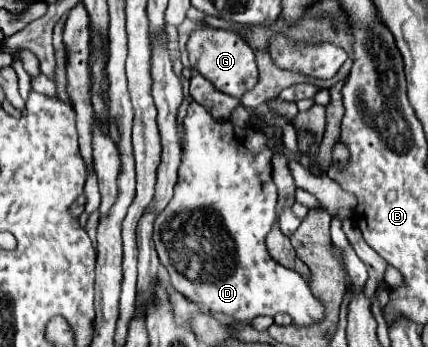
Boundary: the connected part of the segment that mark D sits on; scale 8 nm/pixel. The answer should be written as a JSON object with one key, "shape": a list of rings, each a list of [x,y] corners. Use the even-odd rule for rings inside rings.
{"shape":[[[191,102],[183,120],[185,140],[183,158],[179,166],[179,180],[173,200],[155,220],[155,248],[161,264],[167,268],[171,286],[193,300],[199,308],[213,314],[235,318],[237,322],[251,322],[253,318],[277,312],[291,314],[299,326],[317,322],[323,318],[323,304],[311,294],[307,280],[295,270],[287,270],[275,262],[265,246],[265,236],[275,222],[277,190],[273,184],[269,140],[259,130],[237,128],[231,122],[215,120],[203,106]]]}

